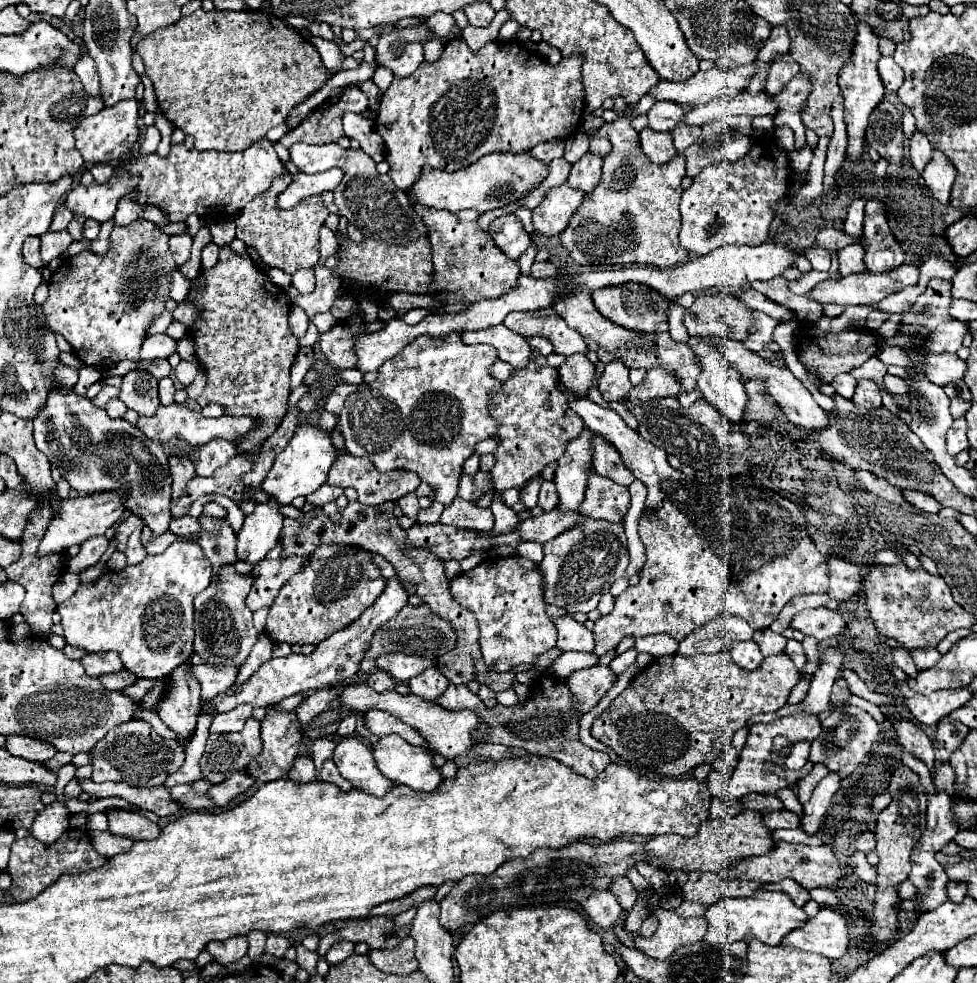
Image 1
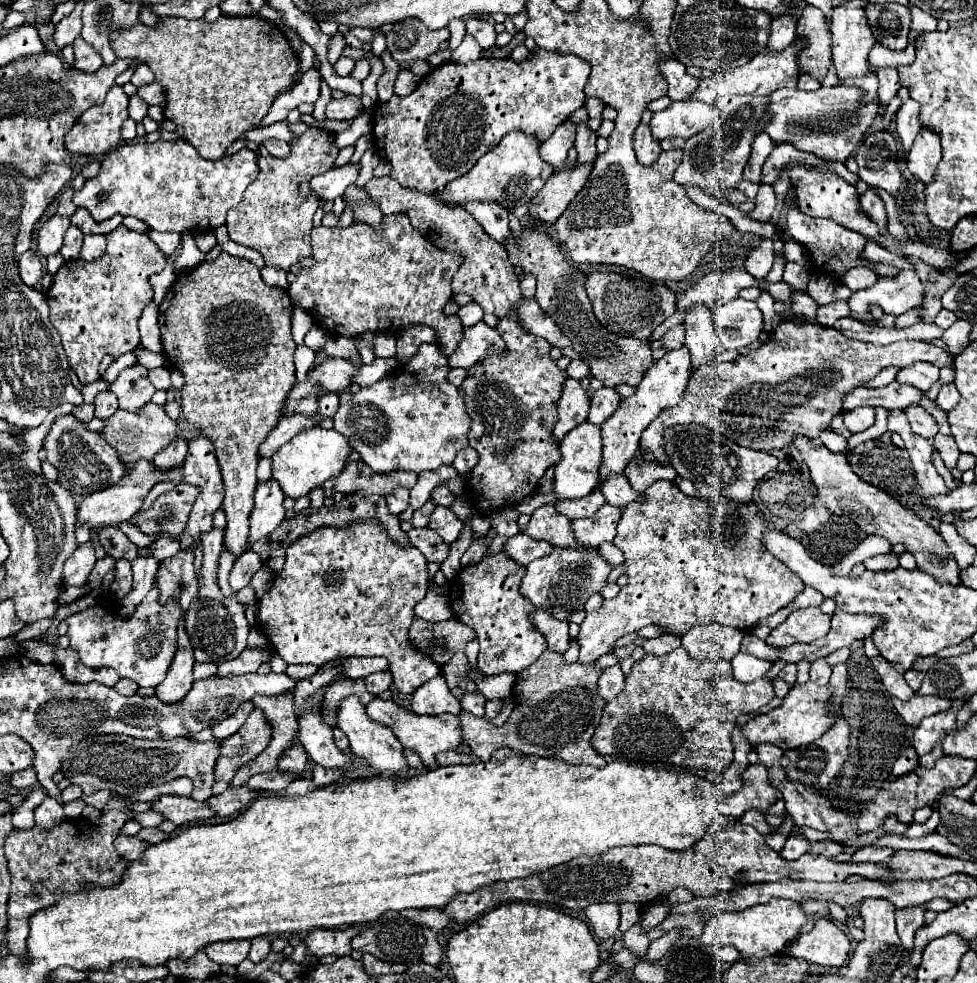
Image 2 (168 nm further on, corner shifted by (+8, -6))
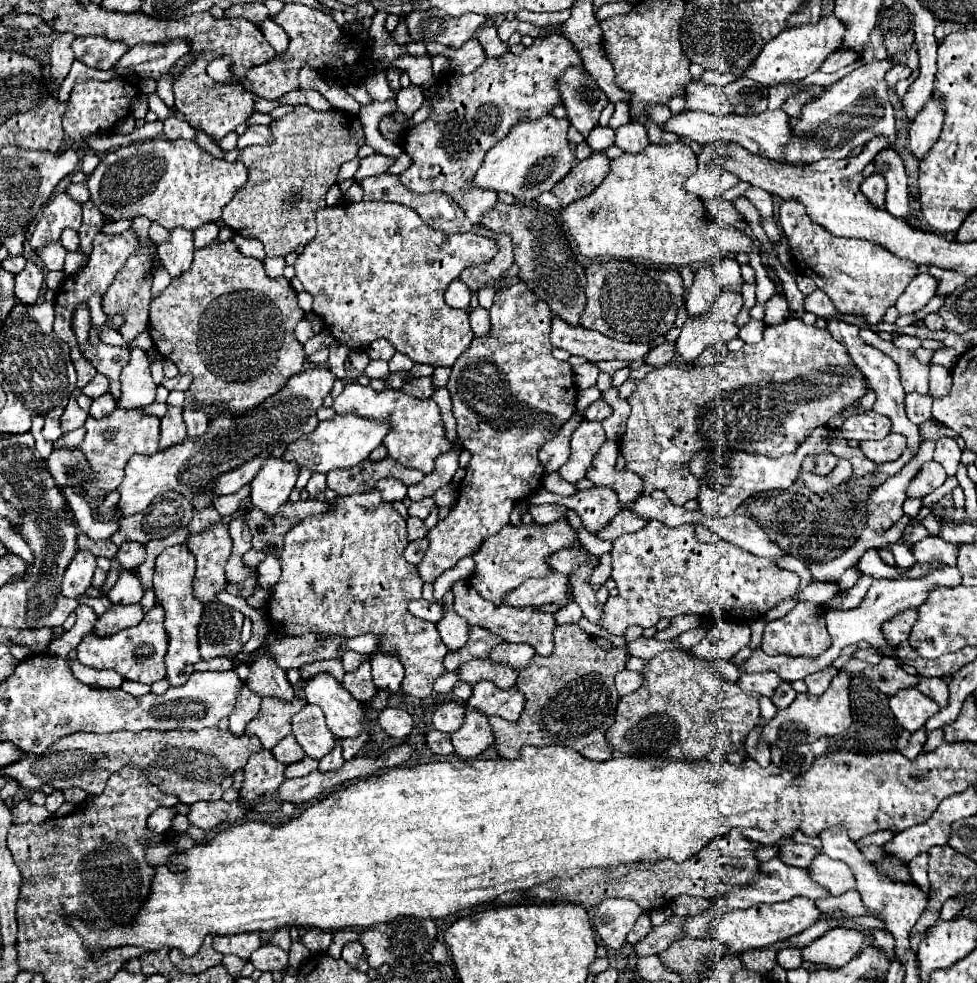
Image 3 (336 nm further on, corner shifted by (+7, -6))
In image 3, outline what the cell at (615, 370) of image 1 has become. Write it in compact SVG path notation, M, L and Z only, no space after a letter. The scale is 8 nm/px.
M598 399L592 405L588 405L588 409L584 411L584 417L588 421L604 421L608 415L612 415L612 407L606 401L602 401L602 399Z

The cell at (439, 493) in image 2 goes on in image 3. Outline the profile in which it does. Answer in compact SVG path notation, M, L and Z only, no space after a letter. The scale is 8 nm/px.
M430 497L422 499L422 501L416 501L408 507L408 517L420 517L420 519L426 519L426 515L434 509L434 501Z

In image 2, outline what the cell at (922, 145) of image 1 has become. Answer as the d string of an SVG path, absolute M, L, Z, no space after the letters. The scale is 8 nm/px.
M907 101L901 105L901 109L897 111L897 117L895 117L895 123L897 123L897 133L901 137L901 145L903 145L903 151L907 153L915 141L915 137L921 133L921 123L917 119L917 103L913 101Z

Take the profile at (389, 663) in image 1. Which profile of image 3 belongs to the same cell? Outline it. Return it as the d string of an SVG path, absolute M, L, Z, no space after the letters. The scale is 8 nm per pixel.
M346 651L340 659L342 659L342 665L344 665L346 673L350 673L350 671L356 671L356 669L358 669L358 665L362 663L362 659L368 659L368 657L366 657L366 655L362 655L362 653Z

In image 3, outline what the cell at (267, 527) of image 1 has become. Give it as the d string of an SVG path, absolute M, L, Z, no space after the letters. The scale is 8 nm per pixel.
M270 455L252 481L250 497L254 507L264 511L266 515L274 515L274 511L278 511L278 507L288 501L298 473L300 469L296 463Z

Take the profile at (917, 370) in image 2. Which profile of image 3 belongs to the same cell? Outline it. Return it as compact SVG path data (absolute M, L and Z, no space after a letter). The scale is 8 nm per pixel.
M860 327L860 337L867 344L876 347L894 359L894 363L900 369L902 387L904 387L906 393L928 395L928 365L922 365L912 355L912 351L894 347L891 341L882 340L878 334L872 333L870 329L864 329L864 327Z

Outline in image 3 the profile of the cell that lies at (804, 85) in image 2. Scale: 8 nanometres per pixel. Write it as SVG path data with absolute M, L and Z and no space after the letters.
M842 47L840 51L836 51L834 55L830 55L830 57L822 63L820 71L824 71L824 73L836 73L838 69L842 69L842 67L846 67L846 65L858 61L860 57L862 57L862 55L860 55L858 51L848 49L848 47Z

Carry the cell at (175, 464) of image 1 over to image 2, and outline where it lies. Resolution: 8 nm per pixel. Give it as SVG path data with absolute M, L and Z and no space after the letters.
M179 431L177 439L155 455L153 465L159 471L171 471L175 467L181 467L185 463L185 457L187 457L187 441L181 437L181 431Z

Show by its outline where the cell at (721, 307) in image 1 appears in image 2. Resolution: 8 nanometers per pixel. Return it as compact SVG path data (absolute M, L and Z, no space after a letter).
M679 323L675 327L671 327L665 335L663 335L663 347L667 349L679 349L685 343L685 325Z

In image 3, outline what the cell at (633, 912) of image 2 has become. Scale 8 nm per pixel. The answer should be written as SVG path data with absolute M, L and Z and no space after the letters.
M642 915L642 919L638 919L638 925L634 925L634 929L630 931L628 935L628 943L636 945L640 939L644 939L652 929L652 923L650 923L650 917L648 915Z

